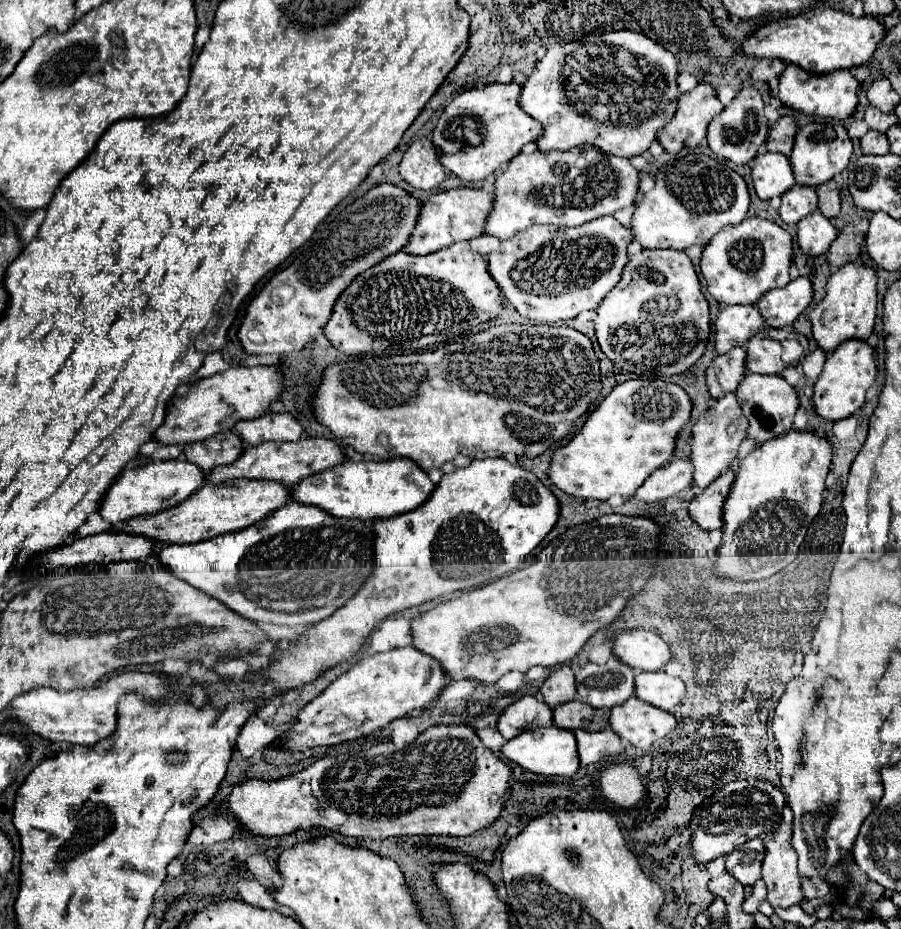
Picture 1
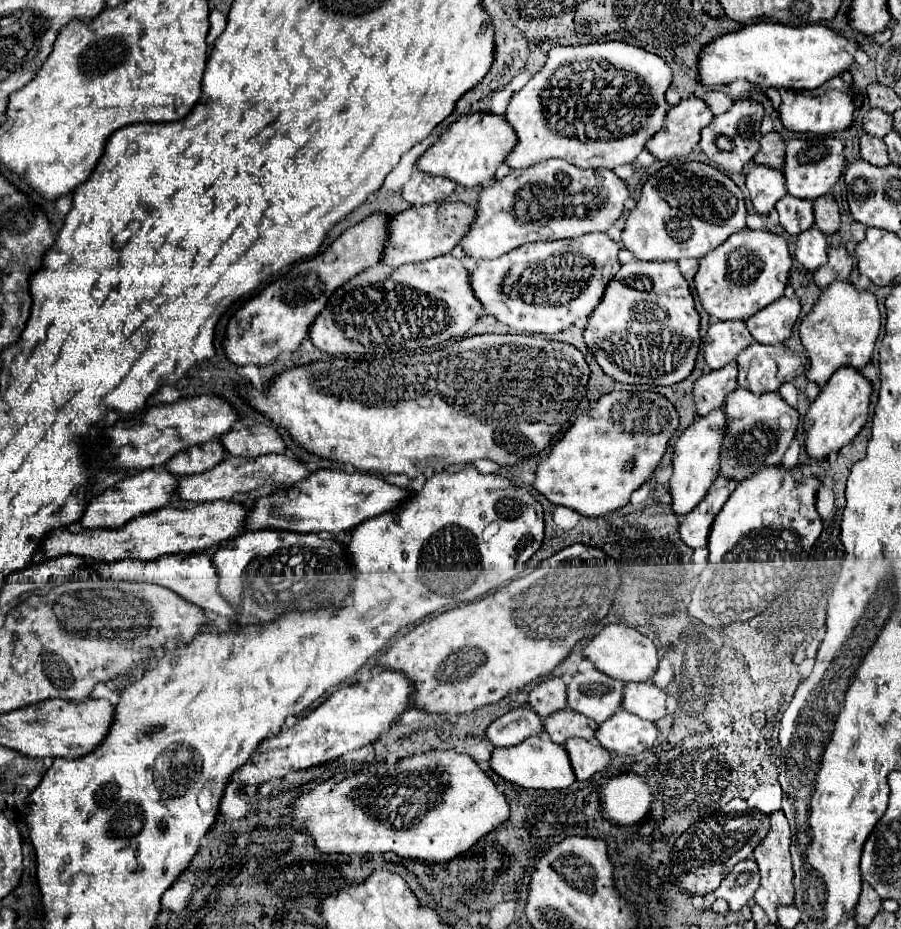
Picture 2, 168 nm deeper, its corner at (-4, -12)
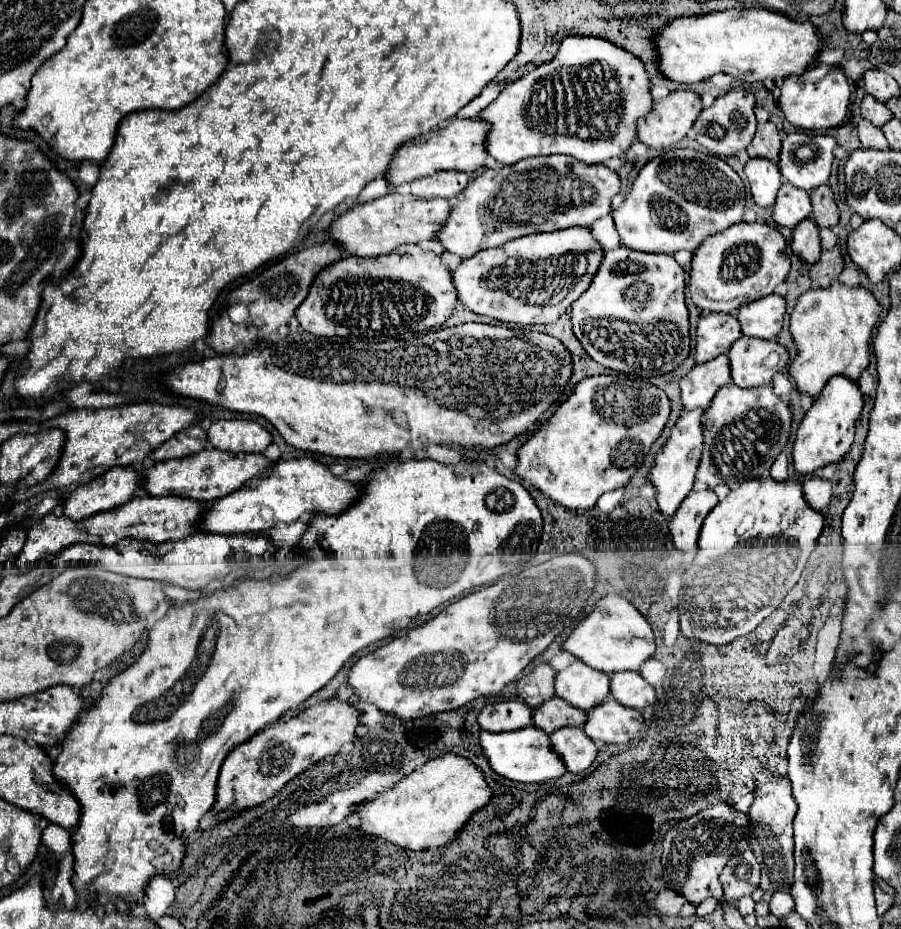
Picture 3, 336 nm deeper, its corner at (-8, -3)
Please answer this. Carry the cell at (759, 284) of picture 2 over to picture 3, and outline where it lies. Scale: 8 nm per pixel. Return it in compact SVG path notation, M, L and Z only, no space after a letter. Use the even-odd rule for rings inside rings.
M736 223L718 235L704 239L690 265L690 299L702 311L738 313L738 307L774 291L786 279L790 259L784 237L766 223Z

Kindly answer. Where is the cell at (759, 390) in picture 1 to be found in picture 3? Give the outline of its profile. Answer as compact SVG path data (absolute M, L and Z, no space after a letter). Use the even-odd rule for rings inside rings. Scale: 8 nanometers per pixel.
M724 385L702 415L704 449L698 461L696 481L704 483L708 489L718 485L730 485L732 489L744 483L744 479L766 477L774 459L788 443L790 423L792 413L788 405L774 395L770 385L756 389Z

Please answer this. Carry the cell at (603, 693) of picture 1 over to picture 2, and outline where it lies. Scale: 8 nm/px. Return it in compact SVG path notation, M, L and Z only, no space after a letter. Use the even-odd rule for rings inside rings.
M598 670L576 674L568 684L568 706L602 724L622 706L624 682Z

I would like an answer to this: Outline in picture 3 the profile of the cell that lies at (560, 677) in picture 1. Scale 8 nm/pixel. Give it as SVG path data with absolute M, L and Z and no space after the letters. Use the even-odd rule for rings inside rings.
M538 663L518 679L516 693L526 705L538 707L542 701L554 695L554 677L556 671L548 663Z

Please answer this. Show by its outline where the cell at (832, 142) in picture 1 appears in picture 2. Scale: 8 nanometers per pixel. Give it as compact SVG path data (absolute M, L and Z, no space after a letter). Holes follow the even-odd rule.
M810 136L810 138L790 140L788 150L786 150L786 162L784 162L784 168L782 168L782 172L786 176L788 194L792 194L796 198L816 200L816 198L828 194L834 188L834 184L842 176L844 166L846 166L844 146L838 138Z

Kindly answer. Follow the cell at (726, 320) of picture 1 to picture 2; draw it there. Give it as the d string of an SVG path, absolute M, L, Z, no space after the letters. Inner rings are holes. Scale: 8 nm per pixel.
M714 320L706 334L706 364L716 370L734 362L742 348L748 348L754 342L746 324L742 320L720 322Z

